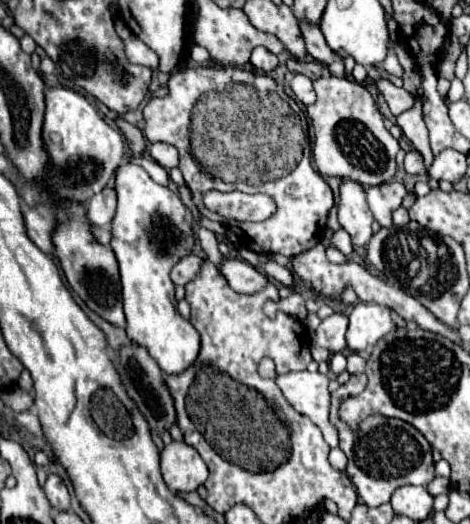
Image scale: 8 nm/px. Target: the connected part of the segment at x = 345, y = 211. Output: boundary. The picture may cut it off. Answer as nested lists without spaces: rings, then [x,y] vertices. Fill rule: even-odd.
[[[342,181],[338,201],[338,223],[352,237],[354,247],[364,247],[372,235],[372,211],[366,203],[366,191],[360,183]]]

